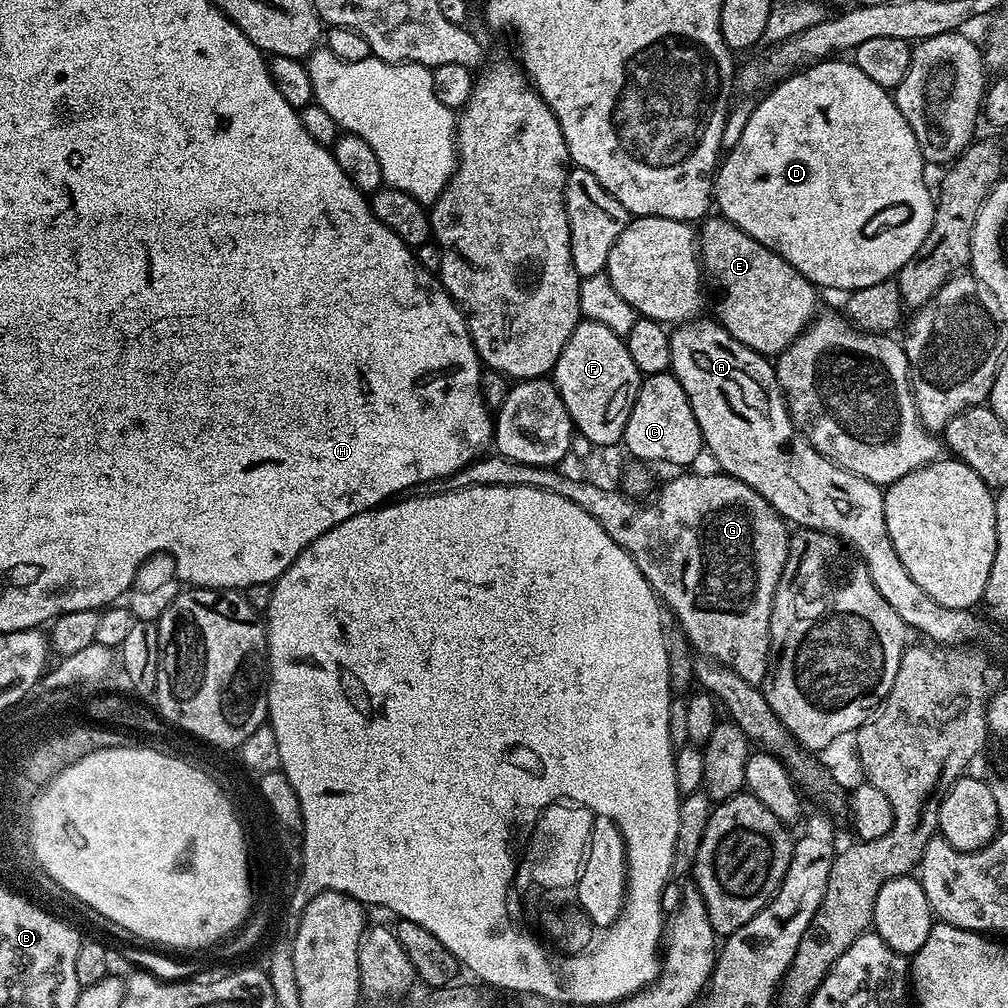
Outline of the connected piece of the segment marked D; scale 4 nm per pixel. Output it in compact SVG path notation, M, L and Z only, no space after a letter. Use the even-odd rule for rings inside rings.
M829 58L813 63L803 70L796 70L785 76L767 93L769 96L749 114L736 145L732 149L727 149L726 155L718 165L714 181L714 204L719 215L725 220L738 226L738 230L750 234L750 238L762 242L762 246L774 250L774 254L786 258L786 262L790 262L790 266L794 266L794 270L801 272L817 289L841 288L844 294L851 294L860 288L874 286L874 282L893 279L900 273L902 266L910 262L913 252L917 252L922 242L926 242L926 234L930 234L930 226L936 217L936 201L933 189L931 192L924 181L926 161L918 146L918 138L914 138L910 122L902 118L902 110L898 110L893 93L878 86L878 82L873 82L868 75L862 74L862 70L858 70L858 66L851 59L844 59L848 58ZM883 208L904 208L904 228L888 228L881 236L864 236L864 227Z

